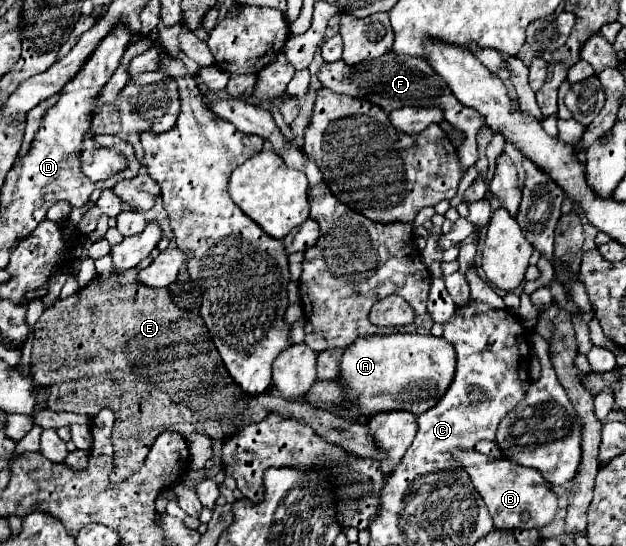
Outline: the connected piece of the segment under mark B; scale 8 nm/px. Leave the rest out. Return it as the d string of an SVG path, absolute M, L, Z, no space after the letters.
M469 450L469 452L457 452L457 460L465 466L467 474L473 480L473 486L481 494L481 498L487 504L487 510L495 522L495 528L505 530L531 530L531 528L545 528L555 518L555 512L559 508L559 496L551 490L551 486L545 482L541 474L537 474L535 468L525 468L513 460L507 458L491 458L481 452Z

